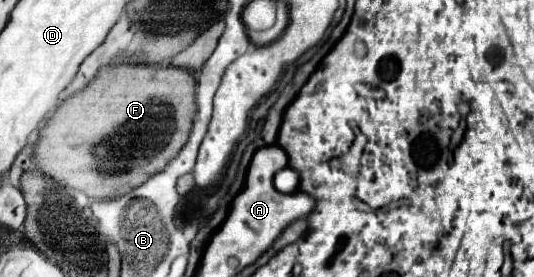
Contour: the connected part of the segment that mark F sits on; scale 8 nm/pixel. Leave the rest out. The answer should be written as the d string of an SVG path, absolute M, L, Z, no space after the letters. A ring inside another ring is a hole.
M117 63L115 67L101 69L83 91L65 99L63 105L57 107L57 111L41 129L41 137L35 145L35 167L51 175L61 185L75 187L89 197L121 197L143 185L147 179L157 175L159 169L173 161L173 157L189 139L195 115L195 79L189 71L179 67L153 69L143 65Z

